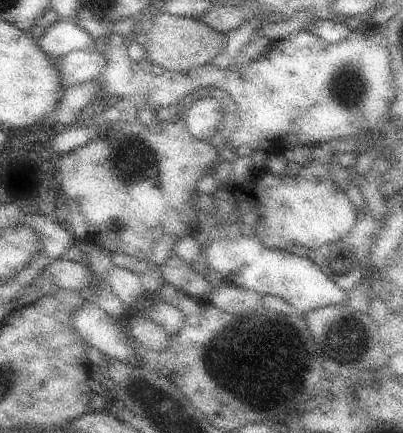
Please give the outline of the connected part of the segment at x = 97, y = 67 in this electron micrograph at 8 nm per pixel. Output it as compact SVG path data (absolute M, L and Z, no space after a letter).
M78 49L57 61L64 89L70 89L88 80L97 80L108 67L105 53L98 50Z

